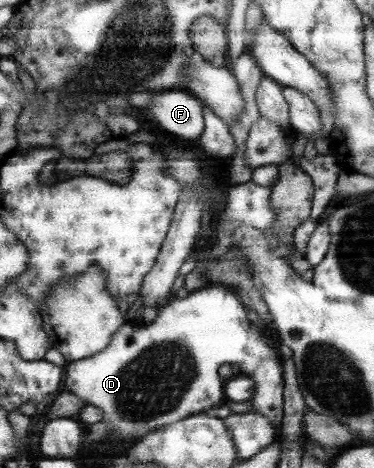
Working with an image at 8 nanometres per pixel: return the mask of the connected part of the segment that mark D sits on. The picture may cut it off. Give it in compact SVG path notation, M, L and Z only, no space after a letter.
M219 282L189 293L185 298L171 298L158 308L157 317L152 322L126 321L104 352L67 365L64 387L104 410L103 422L111 426L105 440L122 445L122 440L126 438L142 438L166 425L192 417L192 414L222 406L228 398L220 368L232 364L239 364L240 374L255 382L255 395L249 401L255 408L253 412L269 418L278 431L285 420L285 362L282 350L279 344L275 344L275 337L265 334L264 327L260 327L251 310L245 308L233 287Z

